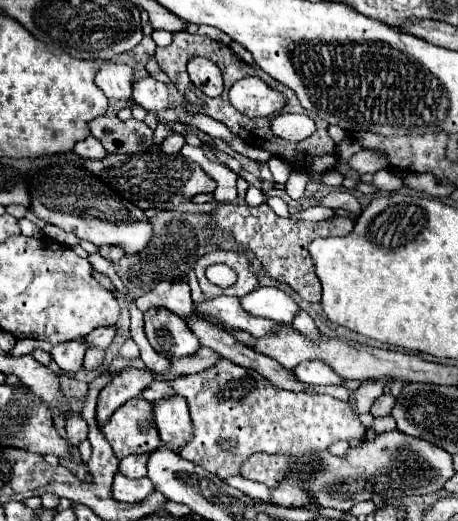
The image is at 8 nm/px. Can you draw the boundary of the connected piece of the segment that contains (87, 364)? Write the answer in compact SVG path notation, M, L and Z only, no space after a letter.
M88 348L86 358L84 358L84 368L86 370L96 370L104 362L104 350L100 348Z

